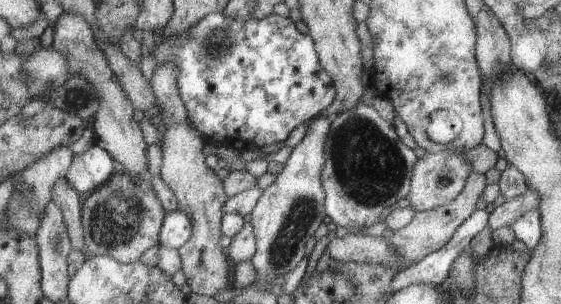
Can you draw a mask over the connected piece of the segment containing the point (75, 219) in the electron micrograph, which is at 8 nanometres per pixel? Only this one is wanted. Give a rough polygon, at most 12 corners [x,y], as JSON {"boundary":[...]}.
{"boundary":[[65,178],[52,190],[69,228],[70,245],[85,250],[82,205],[78,190]]}

